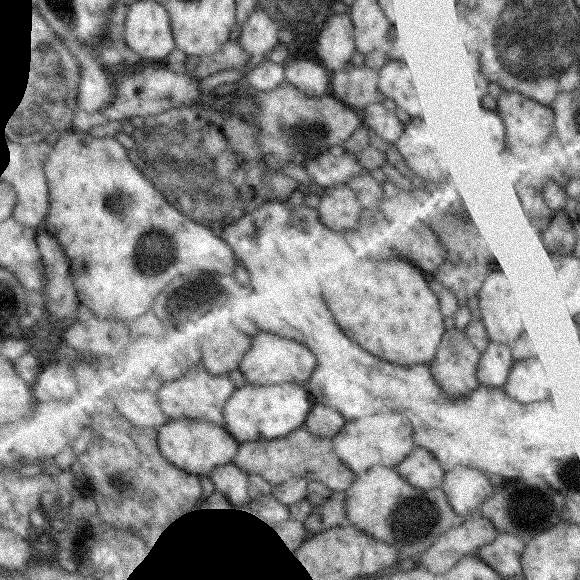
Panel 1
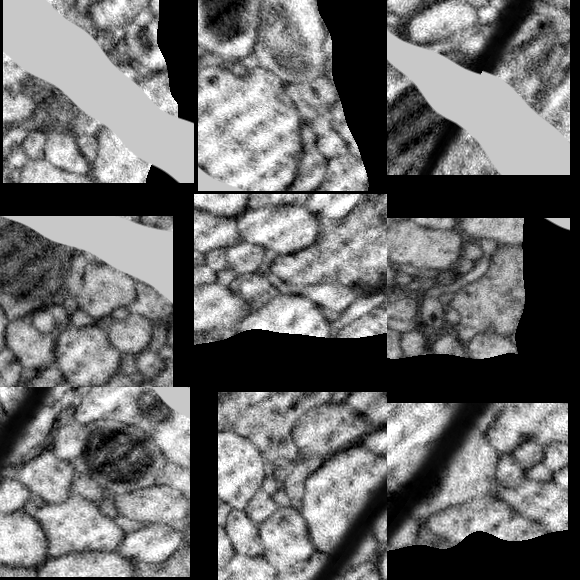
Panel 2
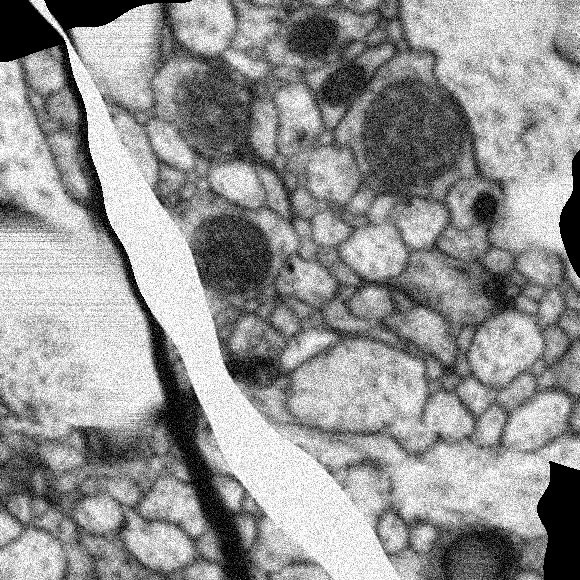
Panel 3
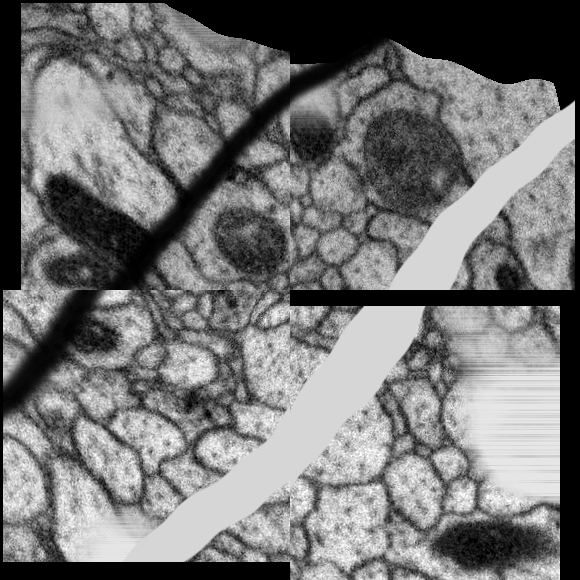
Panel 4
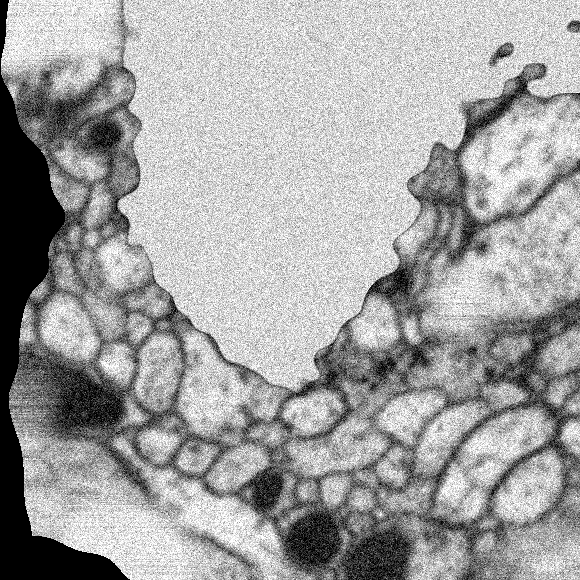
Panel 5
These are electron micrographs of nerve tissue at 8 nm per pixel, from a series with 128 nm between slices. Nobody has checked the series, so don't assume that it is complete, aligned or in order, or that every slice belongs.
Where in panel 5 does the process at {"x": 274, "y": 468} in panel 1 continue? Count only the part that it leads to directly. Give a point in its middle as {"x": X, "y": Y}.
{"x": 354, "y": 444}

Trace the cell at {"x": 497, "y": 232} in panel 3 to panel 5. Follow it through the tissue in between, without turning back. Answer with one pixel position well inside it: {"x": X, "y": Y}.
{"x": 80, "y": 163}

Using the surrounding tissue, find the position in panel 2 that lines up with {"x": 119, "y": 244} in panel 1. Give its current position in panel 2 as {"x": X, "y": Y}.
{"x": 234, "y": 169}

